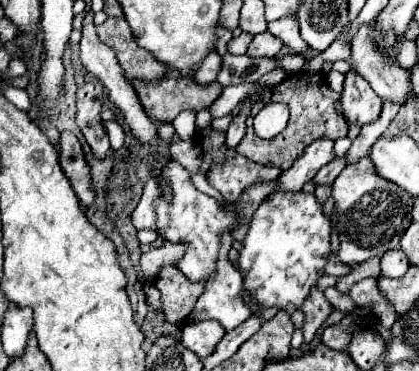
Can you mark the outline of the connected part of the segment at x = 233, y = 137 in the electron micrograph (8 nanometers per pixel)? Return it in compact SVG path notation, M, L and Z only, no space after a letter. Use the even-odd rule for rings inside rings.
M247 104L239 114L233 116L233 122L231 122L231 126L227 130L227 138L225 138L225 148L235 148L243 140L245 128L247 128L245 126L245 118L247 118L249 110L251 110L251 104Z

